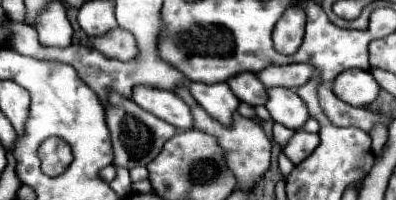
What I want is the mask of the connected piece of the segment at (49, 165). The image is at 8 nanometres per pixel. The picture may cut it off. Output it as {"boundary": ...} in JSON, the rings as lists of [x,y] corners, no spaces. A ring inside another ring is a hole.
{"boundary":[[[48,137],[46,143],[40,145],[38,155],[42,159],[42,171],[50,177],[64,173],[64,169],[74,159],[70,145],[66,141],[62,141],[60,137]]]}

